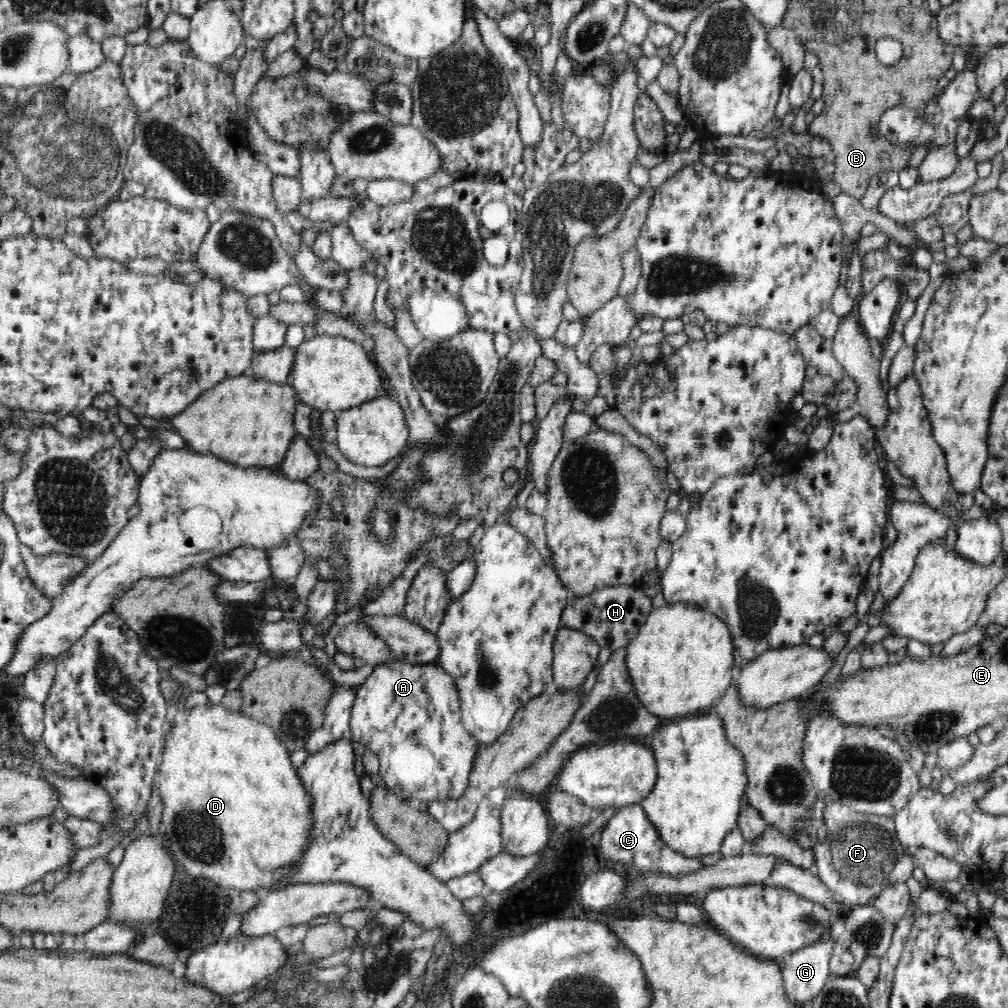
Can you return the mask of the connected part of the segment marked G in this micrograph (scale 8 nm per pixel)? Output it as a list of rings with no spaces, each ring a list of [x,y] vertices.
[[[826,931],[818,942],[781,959],[785,995],[794,1006],[810,1005],[830,978],[830,959],[834,945],[831,931]]]

